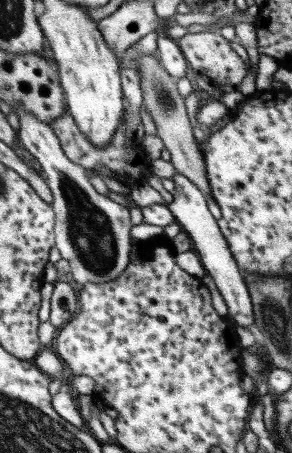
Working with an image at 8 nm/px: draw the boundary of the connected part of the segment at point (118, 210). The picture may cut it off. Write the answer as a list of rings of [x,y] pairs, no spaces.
[[[19,105],[14,108],[14,113],[18,118],[19,130],[16,131],[17,139],[23,143],[23,148],[37,160],[40,170],[46,176],[46,184],[52,194],[50,204],[54,213],[54,243],[61,257],[70,266],[72,282],[75,287],[85,284],[85,282],[109,282],[115,280],[128,263],[130,251],[129,212],[126,207],[120,206],[109,198],[98,194],[89,184],[86,178],[86,170],[79,165],[71,163],[59,145],[59,140],[53,135],[52,128],[40,120],[33,113],[24,111]]]

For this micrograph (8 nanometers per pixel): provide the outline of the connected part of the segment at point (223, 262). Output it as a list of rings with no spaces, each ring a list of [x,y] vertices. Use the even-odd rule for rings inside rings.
[[[175,170],[173,172],[175,172],[175,175],[171,178],[174,184],[174,193],[171,194],[172,202],[167,203],[165,208],[174,216],[174,222],[178,224],[180,230],[188,236],[192,244],[191,249],[200,260],[205,274],[213,279],[226,304],[228,310],[226,317],[234,320],[234,326],[247,327],[255,332],[252,304],[247,285],[242,274],[238,271],[235,259],[229,250],[227,241],[221,234],[220,228],[217,226],[216,220],[211,217],[207,209],[202,192],[199,192],[197,187],[190,180],[185,179],[183,175]]]

